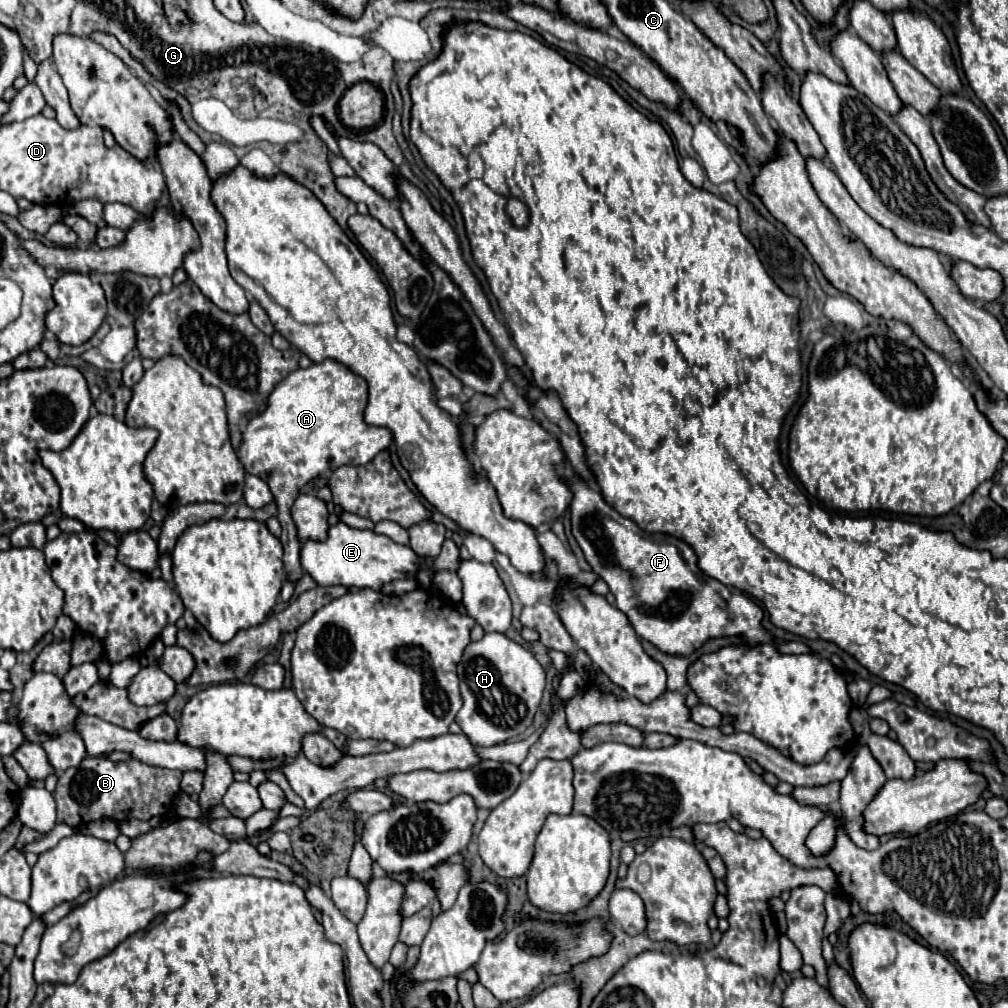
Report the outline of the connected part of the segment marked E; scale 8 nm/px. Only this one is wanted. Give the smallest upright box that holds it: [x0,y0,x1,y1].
[301,521,423,591]

